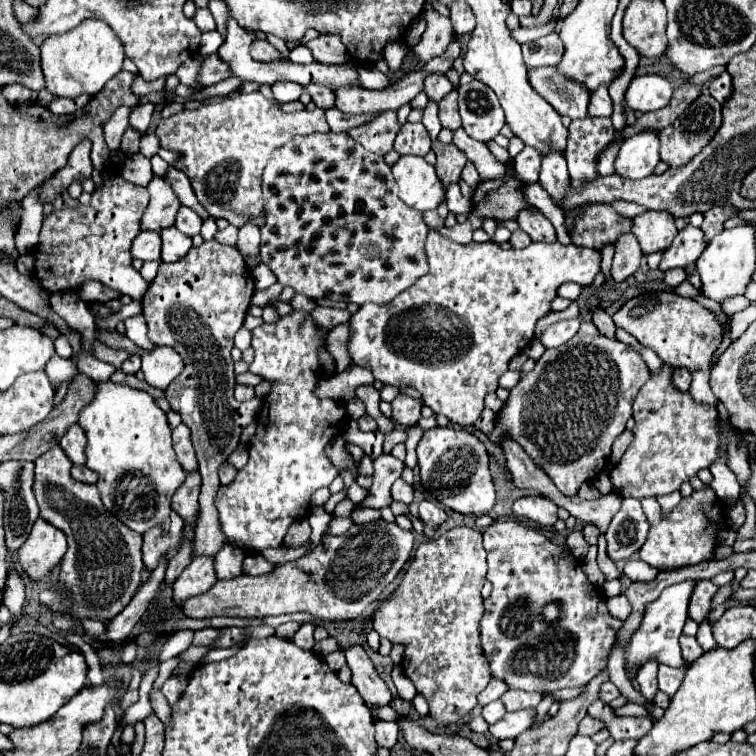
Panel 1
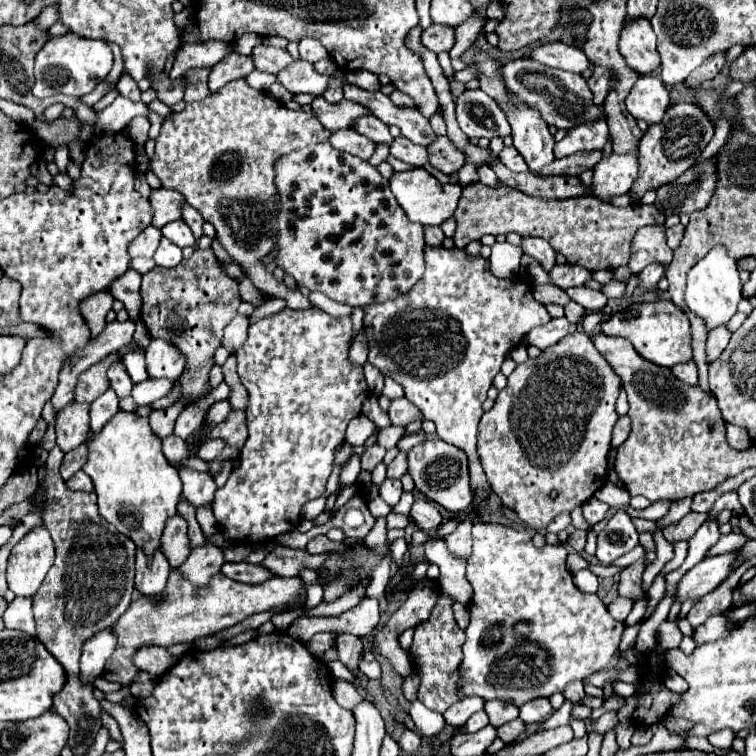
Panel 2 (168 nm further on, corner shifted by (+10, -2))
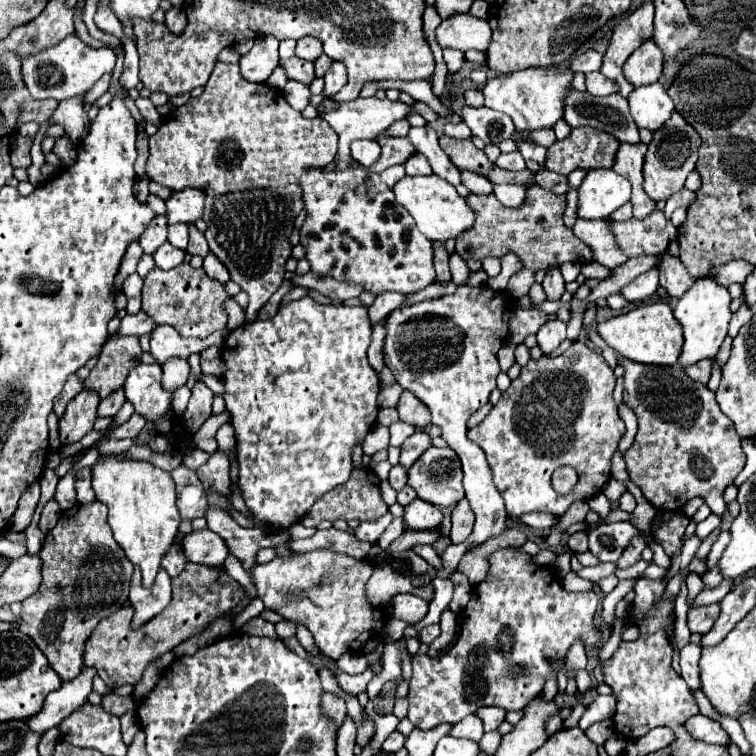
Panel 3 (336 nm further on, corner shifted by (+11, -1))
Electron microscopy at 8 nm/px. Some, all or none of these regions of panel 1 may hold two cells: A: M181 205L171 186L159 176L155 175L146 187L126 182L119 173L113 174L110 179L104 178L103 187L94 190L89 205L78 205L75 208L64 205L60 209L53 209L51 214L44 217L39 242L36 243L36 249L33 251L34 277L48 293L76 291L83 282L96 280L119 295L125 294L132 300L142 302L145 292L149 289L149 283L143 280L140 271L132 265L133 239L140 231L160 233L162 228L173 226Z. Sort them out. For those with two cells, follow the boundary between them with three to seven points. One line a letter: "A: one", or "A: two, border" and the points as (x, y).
A: two, border (146, 187), (147, 202), (139, 220), (140, 230)

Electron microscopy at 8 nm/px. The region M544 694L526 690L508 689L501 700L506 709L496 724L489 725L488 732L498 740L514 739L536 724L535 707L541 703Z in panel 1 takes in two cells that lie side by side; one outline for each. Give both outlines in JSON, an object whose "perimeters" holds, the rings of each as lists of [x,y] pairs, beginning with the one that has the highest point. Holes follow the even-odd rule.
{"perimeters":[[[[508,689],[501,700],[506,711],[515,711],[525,708],[534,708],[543,700],[544,694],[539,692],[528,692],[526,690]]],[[[525,708],[515,711],[506,711],[496,724],[489,725],[488,732],[498,740],[514,739],[534,727],[536,724],[534,708]]]]}

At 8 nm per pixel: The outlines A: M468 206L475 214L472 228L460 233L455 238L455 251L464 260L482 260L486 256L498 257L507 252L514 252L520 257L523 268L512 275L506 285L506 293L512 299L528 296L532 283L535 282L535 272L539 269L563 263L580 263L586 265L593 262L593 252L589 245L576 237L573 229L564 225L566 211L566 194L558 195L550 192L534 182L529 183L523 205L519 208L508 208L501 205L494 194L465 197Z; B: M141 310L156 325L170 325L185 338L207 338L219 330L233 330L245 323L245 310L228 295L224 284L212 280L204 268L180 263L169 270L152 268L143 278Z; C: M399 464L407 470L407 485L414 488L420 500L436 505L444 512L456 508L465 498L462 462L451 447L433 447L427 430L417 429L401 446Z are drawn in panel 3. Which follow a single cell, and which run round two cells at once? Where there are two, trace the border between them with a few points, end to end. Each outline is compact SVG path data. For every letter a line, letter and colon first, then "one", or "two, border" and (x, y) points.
A: one
B: two, border (231, 298), (224, 303), (224, 310), (228, 318), (226, 323), (227, 329)
C: two, border (431, 446), (418, 458), (407, 470)

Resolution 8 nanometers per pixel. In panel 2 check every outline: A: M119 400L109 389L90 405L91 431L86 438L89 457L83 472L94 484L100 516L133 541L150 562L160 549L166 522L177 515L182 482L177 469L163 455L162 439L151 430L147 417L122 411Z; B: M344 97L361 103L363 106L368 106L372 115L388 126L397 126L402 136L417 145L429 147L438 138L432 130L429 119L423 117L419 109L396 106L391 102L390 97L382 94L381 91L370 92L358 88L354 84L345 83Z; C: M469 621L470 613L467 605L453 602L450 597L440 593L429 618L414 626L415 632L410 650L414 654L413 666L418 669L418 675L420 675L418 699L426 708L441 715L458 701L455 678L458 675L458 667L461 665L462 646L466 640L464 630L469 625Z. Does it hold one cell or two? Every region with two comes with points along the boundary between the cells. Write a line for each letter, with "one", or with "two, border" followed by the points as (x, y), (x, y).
A: two, border (120, 409), (97, 433), (90, 432)
B: one
C: two, border (454, 602), (451, 606), (452, 616), (454, 621), (463, 630)

